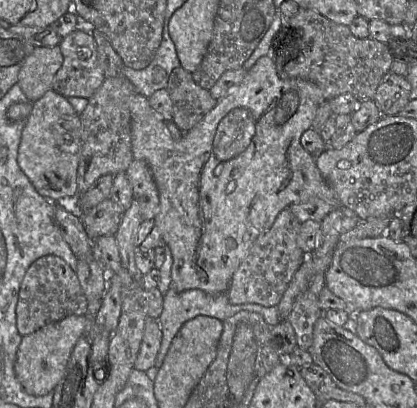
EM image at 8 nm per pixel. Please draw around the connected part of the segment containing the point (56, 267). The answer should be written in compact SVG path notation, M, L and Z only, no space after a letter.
M42 256L30 265L21 282L16 305L17 330L26 336L67 316L86 315L87 307L88 300L74 270L59 256Z

